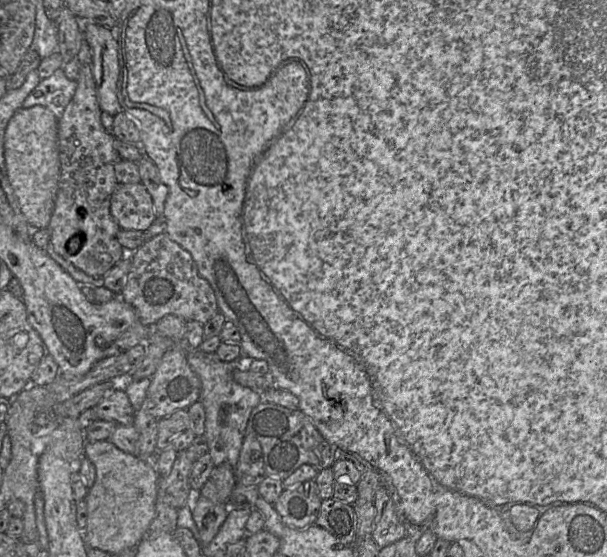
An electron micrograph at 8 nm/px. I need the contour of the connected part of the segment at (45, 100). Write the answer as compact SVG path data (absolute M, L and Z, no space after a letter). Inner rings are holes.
M62 68L57 69L50 77L41 79L24 100L22 108L41 105L60 119L67 104L73 98L76 88L77 81L68 79Z

